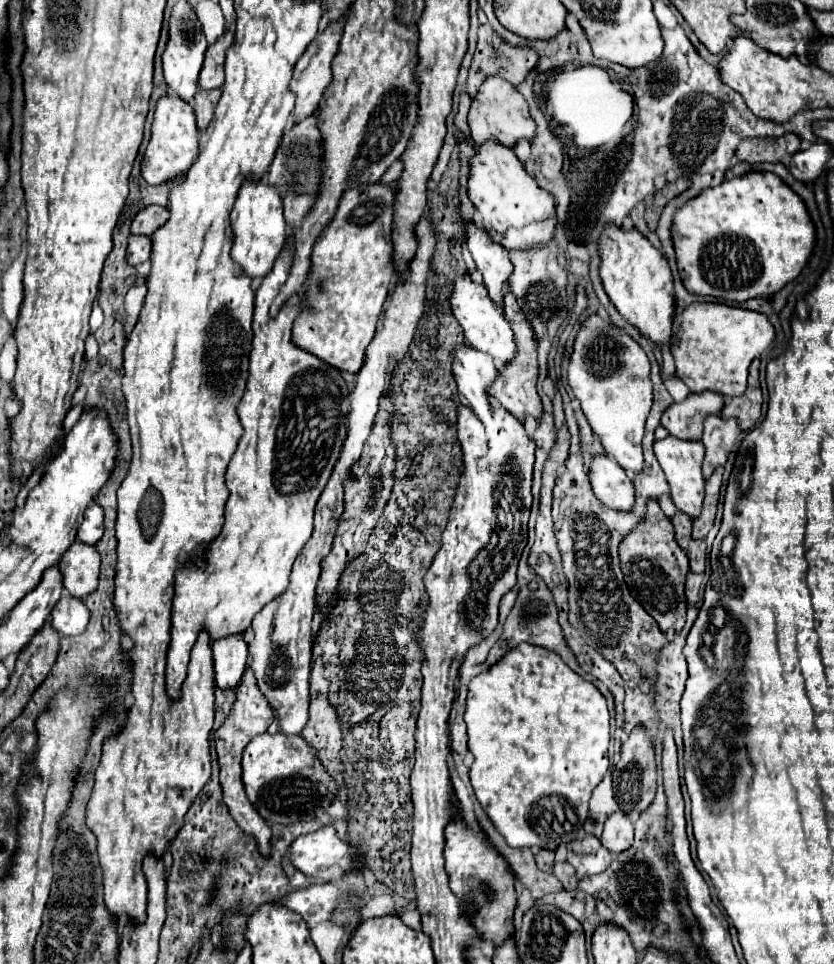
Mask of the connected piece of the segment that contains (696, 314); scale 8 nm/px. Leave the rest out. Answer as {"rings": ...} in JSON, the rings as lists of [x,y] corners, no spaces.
{"rings":[[[694,302],[674,320],[680,322],[672,332],[670,350],[676,362],[676,376],[690,392],[712,390],[722,396],[740,396],[746,392],[750,362],[762,354],[774,340],[774,326],[760,312],[734,308],[726,304]]]}

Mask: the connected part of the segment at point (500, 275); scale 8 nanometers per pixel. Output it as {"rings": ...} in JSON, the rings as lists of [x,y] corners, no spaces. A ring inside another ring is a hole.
{"rings":[[[464,222],[464,236],[468,250],[476,262],[476,268],[482,272],[490,300],[502,304],[502,294],[506,290],[508,276],[512,270],[508,250],[504,246],[498,246],[498,242],[494,242],[486,230],[470,222]]]}

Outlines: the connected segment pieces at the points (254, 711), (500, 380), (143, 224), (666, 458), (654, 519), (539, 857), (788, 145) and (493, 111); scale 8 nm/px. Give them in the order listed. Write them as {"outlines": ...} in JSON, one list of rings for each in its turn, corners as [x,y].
{"outlines":[[[[246,668],[238,690],[236,690],[236,700],[232,704],[232,712],[228,714],[228,718],[224,720],[224,724],[214,732],[214,744],[216,744],[216,754],[218,754],[218,766],[220,766],[220,784],[222,784],[222,794],[224,794],[224,802],[232,814],[232,818],[238,822],[238,826],[246,832],[252,834],[258,840],[258,846],[264,854],[268,854],[270,850],[270,826],[264,822],[264,818],[254,810],[254,806],[248,802],[244,786],[242,786],[242,768],[240,768],[240,760],[242,760],[242,750],[244,746],[258,734],[264,734],[266,728],[270,726],[274,714],[270,710],[270,704],[266,702],[264,694],[258,690],[256,680],[254,680],[254,672],[250,668]]],[[[512,292],[504,294],[504,318],[510,322],[512,330],[514,330],[514,338],[516,338],[516,356],[506,362],[502,368],[498,368],[498,376],[496,380],[490,384],[488,394],[492,398],[496,398],[510,414],[514,414],[518,420],[524,420],[528,414],[534,418],[540,418],[542,414],[542,404],[540,404],[540,396],[536,392],[536,378],[538,378],[538,364],[536,364],[536,342],[534,342],[534,330],[530,326],[530,322],[526,322],[526,316],[522,314],[516,298]]],[[[146,206],[134,216],[134,220],[130,224],[130,232],[132,234],[142,234],[142,236],[152,236],[154,230],[158,226],[162,226],[162,222],[166,222],[166,218],[168,218],[166,208],[162,208],[162,206]]],[[[666,436],[664,440],[654,442],[654,456],[666,474],[666,482],[670,486],[670,498],[674,506],[692,518],[698,516],[702,510],[702,500],[704,500],[704,478],[700,470],[702,458],[704,458],[702,442],[678,440],[674,436]]],[[[648,500],[646,516],[620,542],[618,556],[620,556],[620,568],[630,588],[630,594],[642,604],[646,612],[650,612],[650,616],[658,622],[664,634],[682,630],[686,622],[686,604],[688,604],[684,596],[684,582],[690,570],[688,556],[676,544],[674,528],[670,526],[668,516],[660,510],[656,500]]],[[[540,850],[536,854],[536,864],[540,870],[552,872],[552,864],[554,864],[554,852],[552,850]]],[[[786,132],[780,138],[744,140],[736,150],[736,158],[744,162],[786,162],[798,150],[798,136]]],[[[488,76],[478,94],[472,98],[472,106],[468,112],[468,126],[470,126],[470,138],[476,146],[486,142],[488,138],[496,138],[502,146],[512,148],[518,138],[534,138],[534,120],[528,114],[528,104],[524,96],[504,78]]]]}

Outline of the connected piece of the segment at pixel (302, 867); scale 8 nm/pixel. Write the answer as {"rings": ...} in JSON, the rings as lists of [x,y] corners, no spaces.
{"rings":[[[324,826],[312,834],[304,834],[298,836],[288,850],[290,862],[296,870],[300,870],[304,876],[310,876],[318,882],[332,882],[334,878],[342,878],[342,874],[348,874],[350,868],[354,866],[354,862],[360,858],[358,850],[354,850],[354,846],[342,842],[336,836],[336,830],[332,826]]]}

